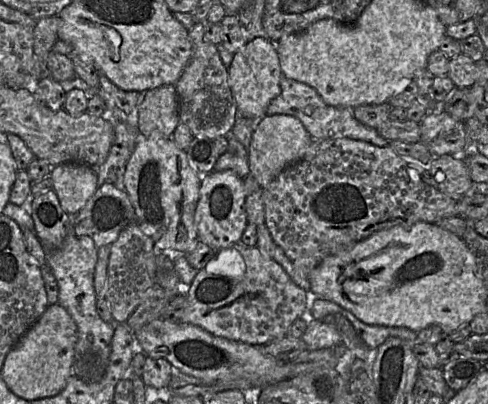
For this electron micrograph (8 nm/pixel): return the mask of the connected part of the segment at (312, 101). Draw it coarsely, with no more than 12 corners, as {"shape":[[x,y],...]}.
{"shape":[[282,74],[266,115],[290,115],[313,140],[389,142],[353,108],[326,104],[307,84]]}

